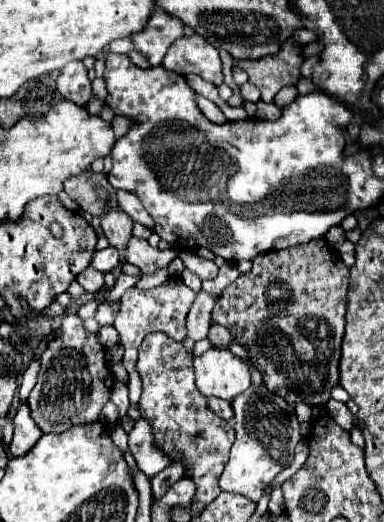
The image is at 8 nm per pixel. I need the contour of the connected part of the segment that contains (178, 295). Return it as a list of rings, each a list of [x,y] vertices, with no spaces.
[[[167,278],[159,288],[153,290],[140,290],[133,286],[129,288],[119,302],[119,310],[115,316],[113,326],[119,332],[119,344],[123,346],[123,366],[129,372],[129,400],[131,404],[137,404],[141,396],[141,382],[139,382],[139,372],[137,372],[138,349],[141,340],[149,332],[165,332],[173,340],[183,340],[185,338],[185,316],[195,300],[195,292],[181,280],[181,278]]]

